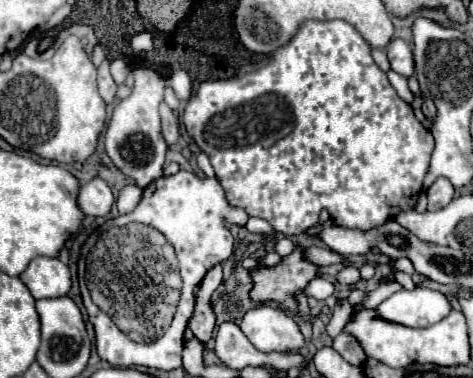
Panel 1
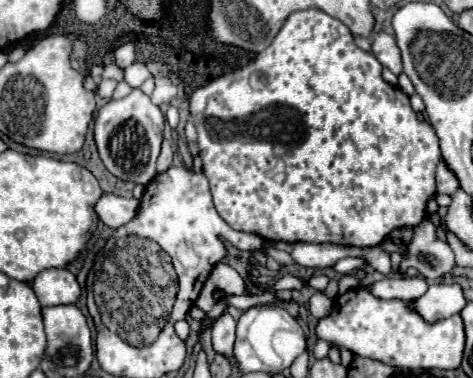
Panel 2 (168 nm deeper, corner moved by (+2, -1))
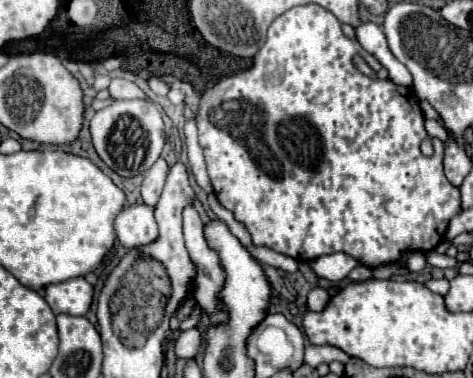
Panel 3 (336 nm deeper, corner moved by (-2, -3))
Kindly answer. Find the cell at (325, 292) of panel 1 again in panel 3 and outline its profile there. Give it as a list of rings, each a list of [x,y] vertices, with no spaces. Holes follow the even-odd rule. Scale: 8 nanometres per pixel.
[[[194,327],[194,329],[188,329],[184,331],[176,345],[174,345],[174,351],[176,351],[176,357],[184,357],[184,359],[192,359],[196,357],[196,353],[200,351],[202,347],[202,333]]]

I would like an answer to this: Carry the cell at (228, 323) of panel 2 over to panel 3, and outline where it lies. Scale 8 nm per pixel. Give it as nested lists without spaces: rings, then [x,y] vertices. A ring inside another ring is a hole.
[[[194,207],[184,209],[184,241],[190,259],[198,269],[194,299],[204,309],[210,323],[224,323],[224,311],[216,307],[216,295],[220,295],[220,287],[224,287],[224,267],[220,267],[216,251],[208,247],[208,241],[204,239],[204,223]]]

